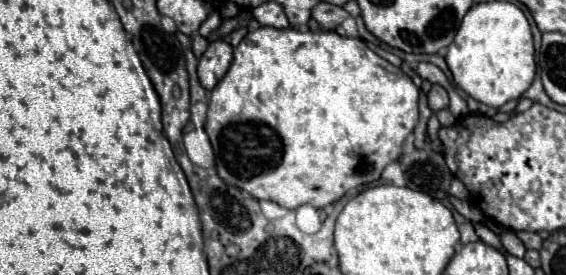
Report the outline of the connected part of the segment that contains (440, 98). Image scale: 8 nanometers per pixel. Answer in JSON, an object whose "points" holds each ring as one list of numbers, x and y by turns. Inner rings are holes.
{"points":[[432,86,430,94,428,94,428,104,432,108,432,112,438,112,438,110,444,110,448,108,448,92,442,88,442,86]]}

